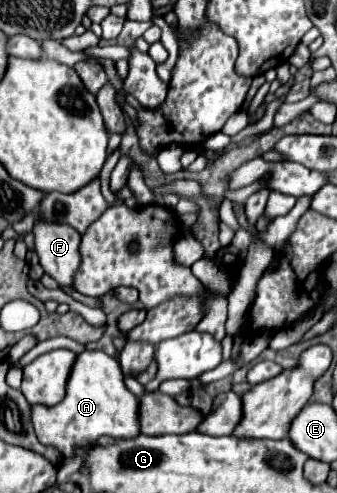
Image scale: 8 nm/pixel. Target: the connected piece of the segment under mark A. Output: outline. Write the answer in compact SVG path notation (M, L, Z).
M84 351L78 355L66 397L54 407L30 405L30 423L40 443L52 445L64 459L74 457L76 449L94 445L100 437L134 439L140 435L140 399L124 385L120 363L104 351Z

